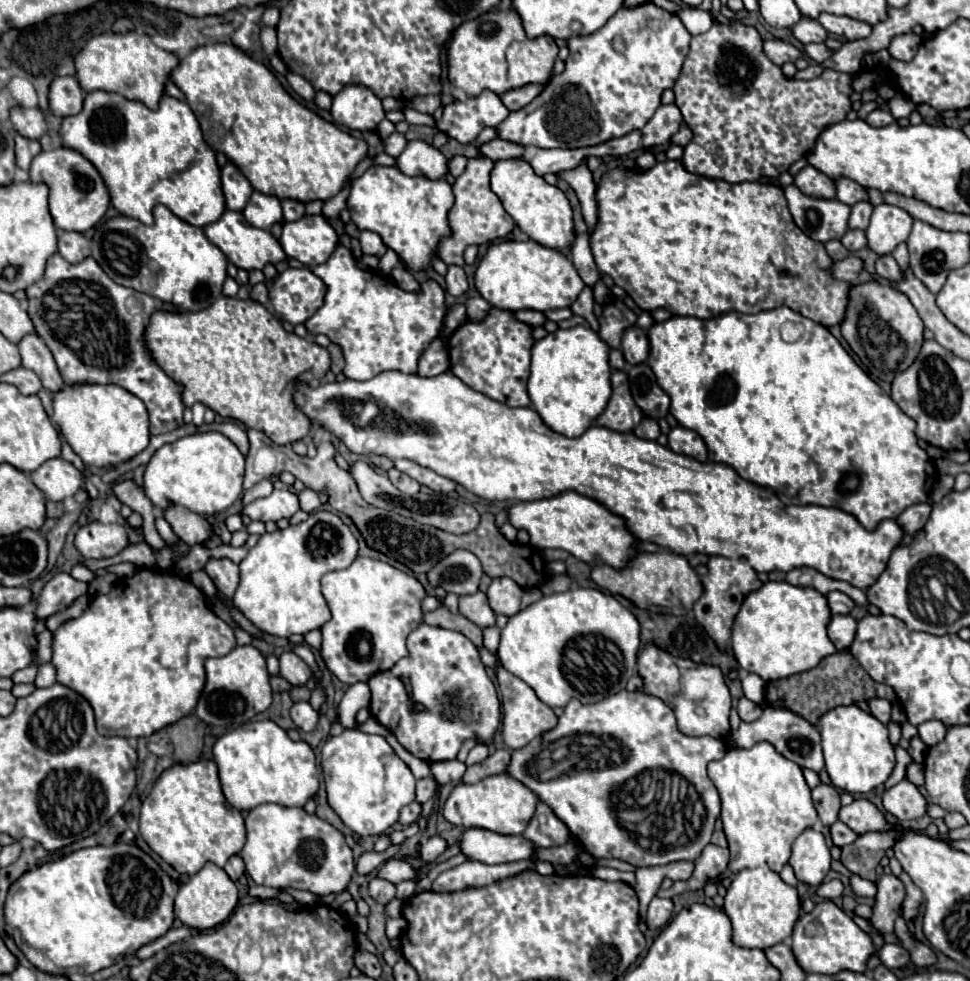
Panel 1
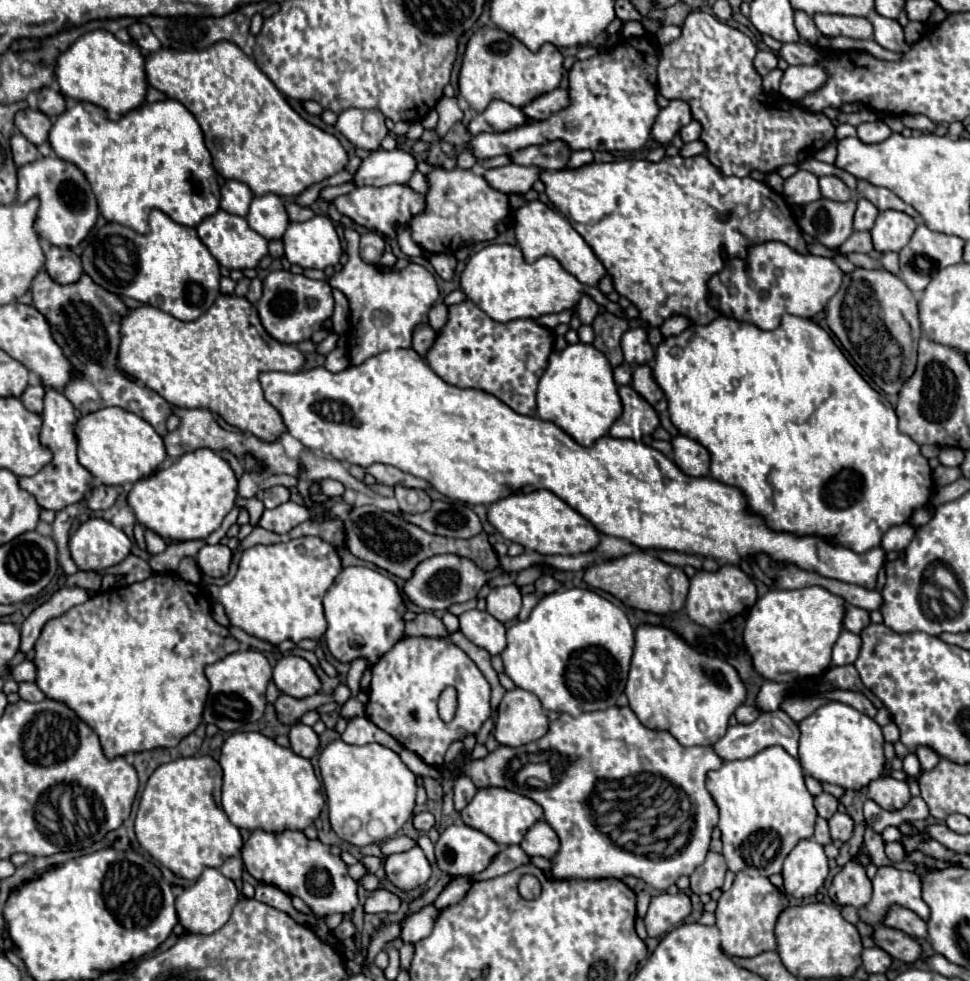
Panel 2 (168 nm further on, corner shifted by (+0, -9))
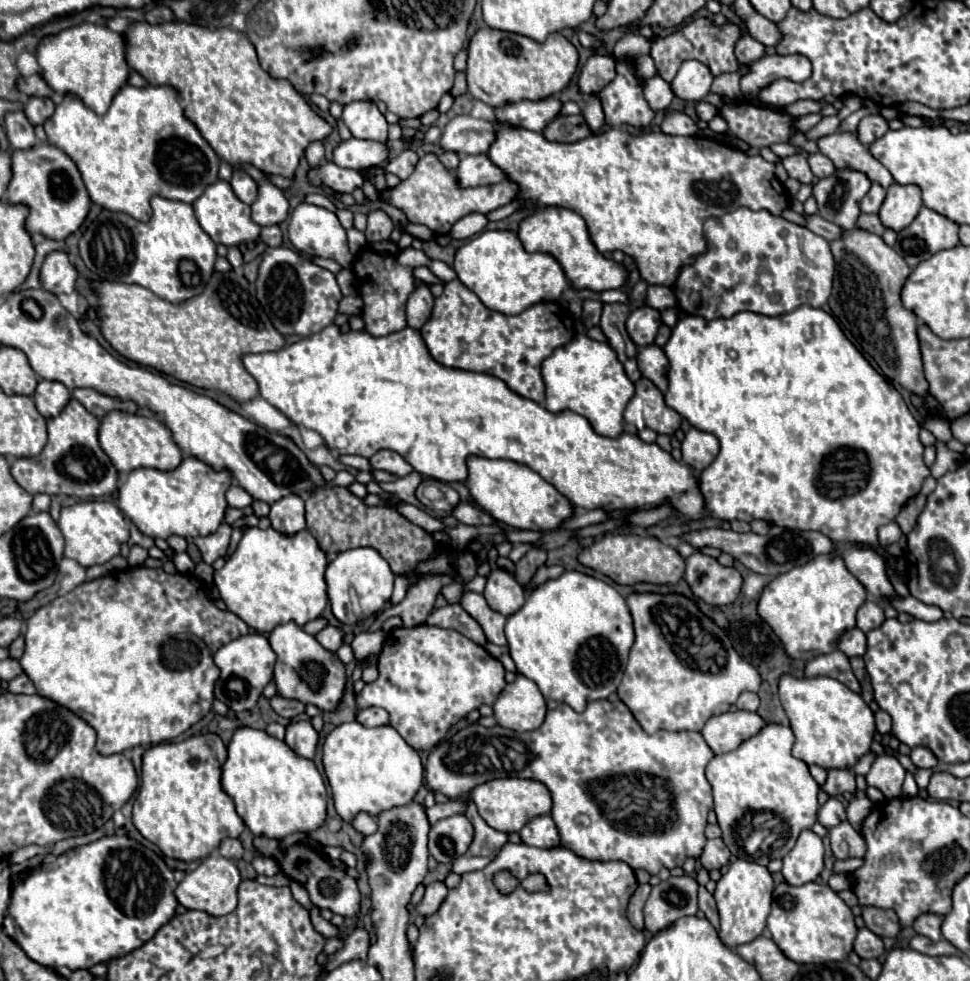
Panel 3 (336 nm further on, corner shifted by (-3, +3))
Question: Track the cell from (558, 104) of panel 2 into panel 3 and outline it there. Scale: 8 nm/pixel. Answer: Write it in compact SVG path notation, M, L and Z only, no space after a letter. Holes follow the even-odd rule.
M591 55L587 65L579 73L579 93L581 95L591 95L601 91L609 81L613 79L613 59L603 57L603 55Z

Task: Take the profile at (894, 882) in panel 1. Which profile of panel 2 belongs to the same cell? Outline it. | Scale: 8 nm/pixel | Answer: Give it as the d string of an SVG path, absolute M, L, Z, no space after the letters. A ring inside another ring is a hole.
M892 907L886 915L884 925L892 927L892 929L900 929L914 939L926 939L928 937L926 921L922 921L916 913L912 913L910 909L904 909L904 907Z

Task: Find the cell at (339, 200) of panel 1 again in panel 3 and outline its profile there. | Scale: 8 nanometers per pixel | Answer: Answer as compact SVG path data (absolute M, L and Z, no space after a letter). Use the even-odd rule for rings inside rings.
M351 137L349 141L343 141L335 151L333 151L333 161L339 167L363 171L367 167L377 167L389 161L389 147L387 143L381 141L363 141Z

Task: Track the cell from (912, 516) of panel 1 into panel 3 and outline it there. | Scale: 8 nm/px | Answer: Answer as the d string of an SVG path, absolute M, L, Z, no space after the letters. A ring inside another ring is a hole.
M895 521L879 527L879 543L885 545L885 547L891 545L891 543L895 543L895 541L899 541L901 535L903 535L903 533L901 533L901 527L899 527Z

